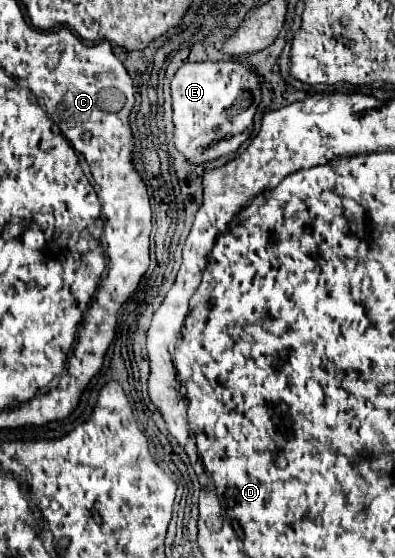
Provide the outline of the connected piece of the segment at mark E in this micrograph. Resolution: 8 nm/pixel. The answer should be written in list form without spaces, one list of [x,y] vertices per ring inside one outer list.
[[[228,60],[228,62],[192,62],[178,68],[172,78],[172,120],[174,120],[174,144],[194,164],[202,164],[220,156],[226,156],[250,136],[252,118],[260,104],[260,76],[248,62]]]

